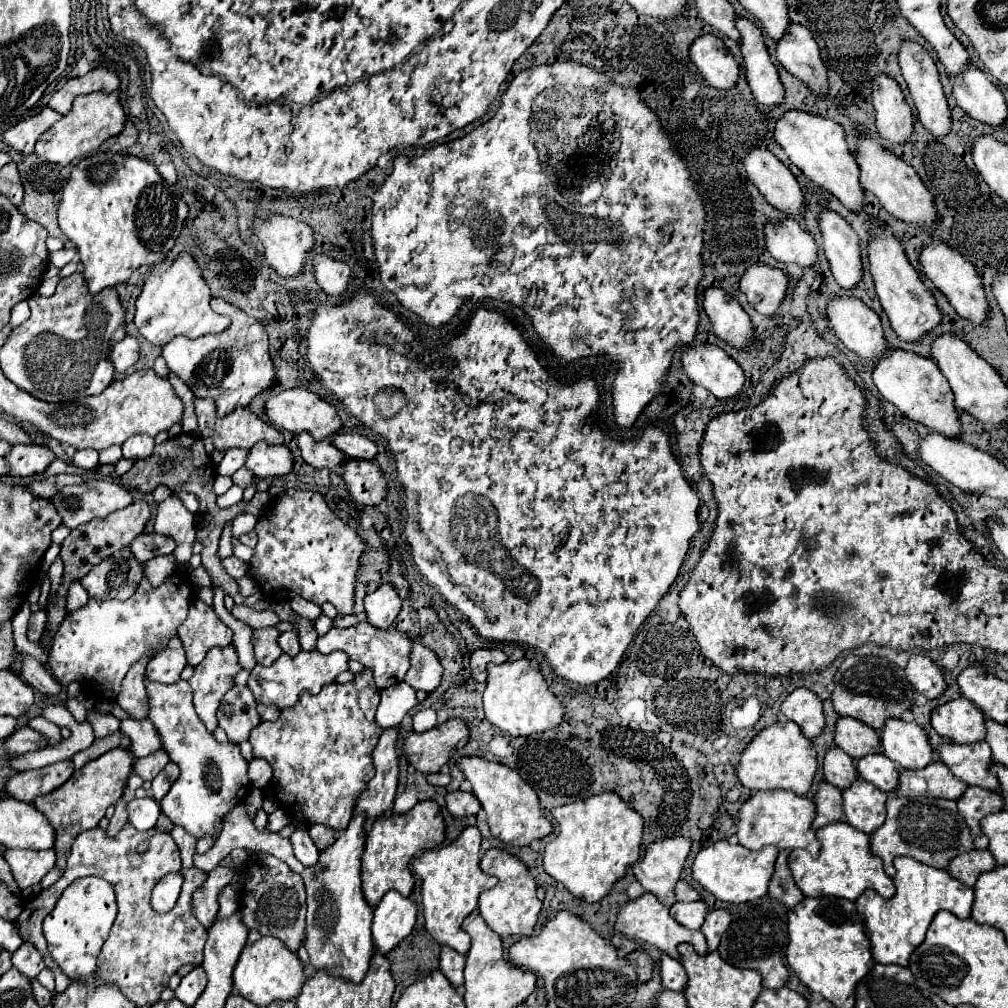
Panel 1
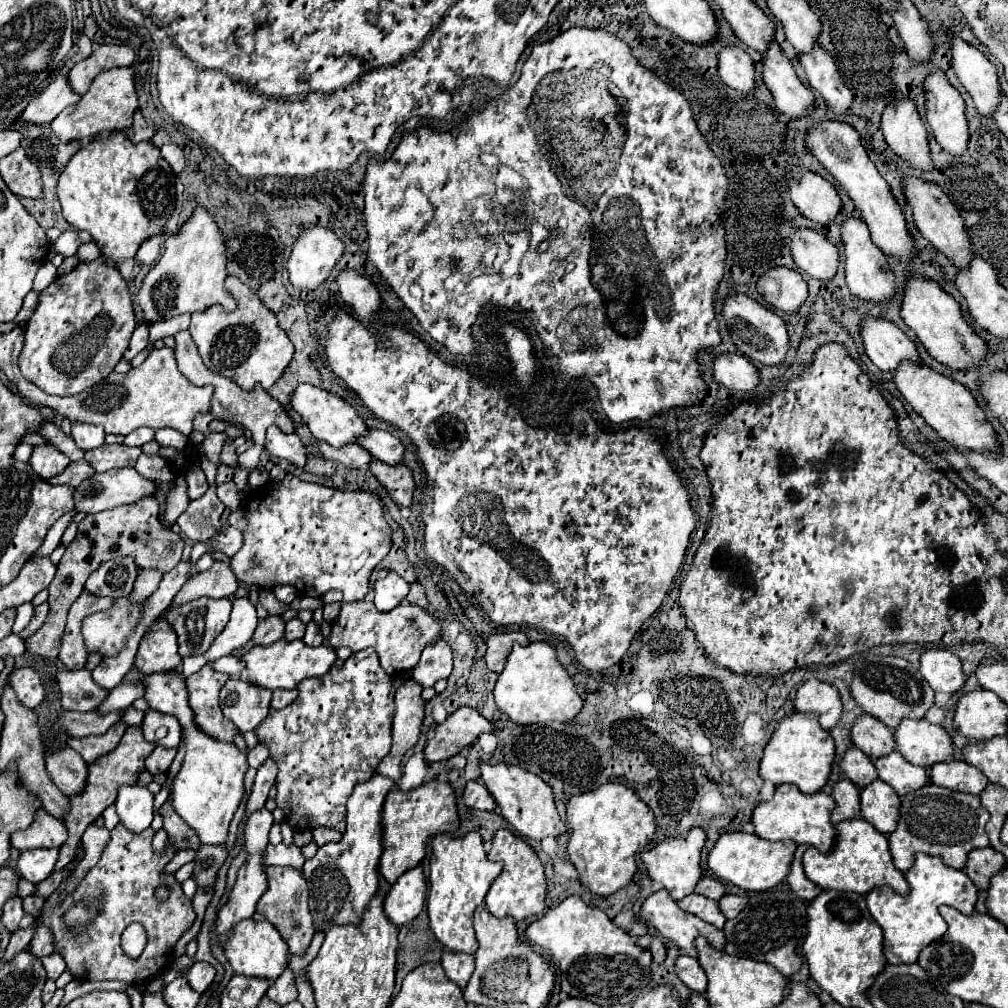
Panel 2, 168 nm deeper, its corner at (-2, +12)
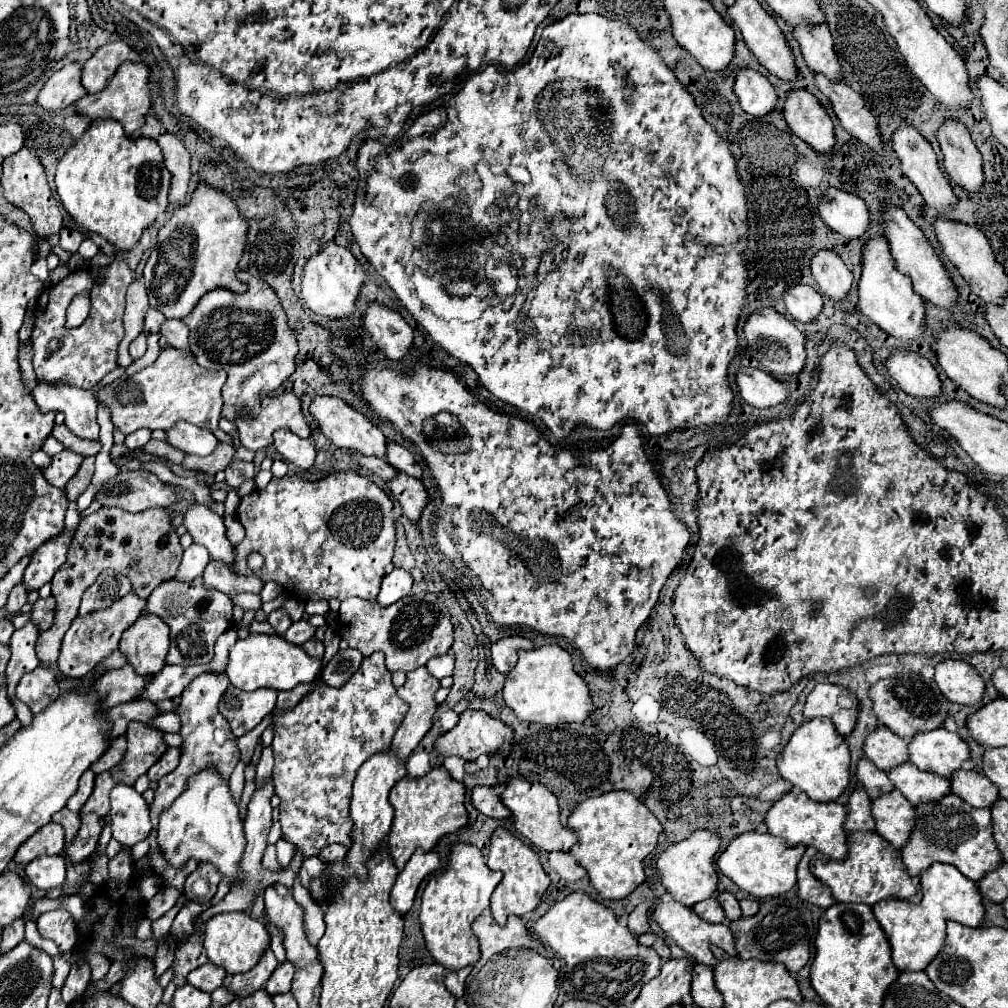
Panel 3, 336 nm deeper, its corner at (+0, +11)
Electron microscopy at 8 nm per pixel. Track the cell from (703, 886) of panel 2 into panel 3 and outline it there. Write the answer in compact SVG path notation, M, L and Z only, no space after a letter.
M721 892L721 894L717 894L717 898L719 898L719 902L721 902L723 910L725 910L725 918L727 918L729 922L741 918L741 908L739 908L739 902L737 902L737 898L735 898L733 894Z

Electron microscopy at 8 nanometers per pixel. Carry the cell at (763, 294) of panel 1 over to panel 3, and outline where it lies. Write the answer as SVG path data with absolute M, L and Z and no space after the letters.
M793 286L785 292L783 302L797 322L813 322L823 310L823 296L811 286Z

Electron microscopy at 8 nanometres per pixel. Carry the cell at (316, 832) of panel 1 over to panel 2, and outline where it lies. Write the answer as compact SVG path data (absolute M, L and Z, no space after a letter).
M315 827L315 831L311 831L311 833L313 833L313 841L319 847L329 843L329 841L339 841L341 839L341 833L339 831L331 831L329 827Z

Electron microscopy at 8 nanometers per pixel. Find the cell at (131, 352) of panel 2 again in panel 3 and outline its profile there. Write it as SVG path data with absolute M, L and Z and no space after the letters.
M139 334L139 336L131 342L131 346L129 346L129 354L131 354L131 358L133 358L133 360L137 360L137 358L141 358L141 356L145 354L145 350L147 350L145 340L147 340L147 336Z

